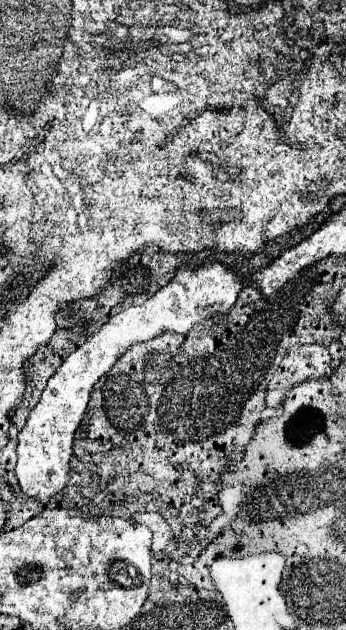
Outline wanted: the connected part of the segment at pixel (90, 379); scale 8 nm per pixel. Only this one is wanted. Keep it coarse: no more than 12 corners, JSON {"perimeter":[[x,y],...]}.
{"perimeter":[[178,269],[100,325],[50,377],[18,435],[16,477],[46,503],[68,483],[98,379],[132,345],[228,315],[242,279]]}

